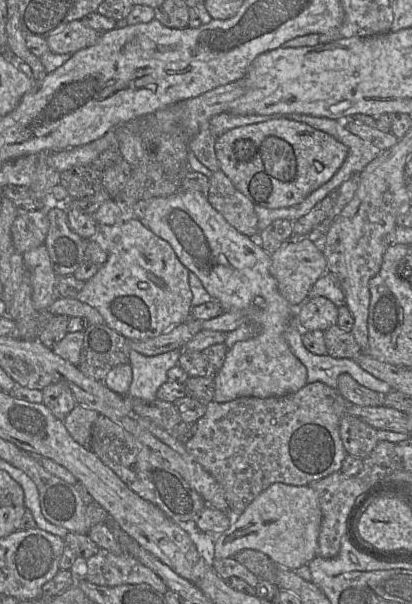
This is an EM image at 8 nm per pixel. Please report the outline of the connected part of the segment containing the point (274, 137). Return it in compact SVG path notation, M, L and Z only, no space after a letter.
M286 116L230 129L216 139L220 169L255 205L280 209L301 203L328 182L344 163L348 148L331 135Z

